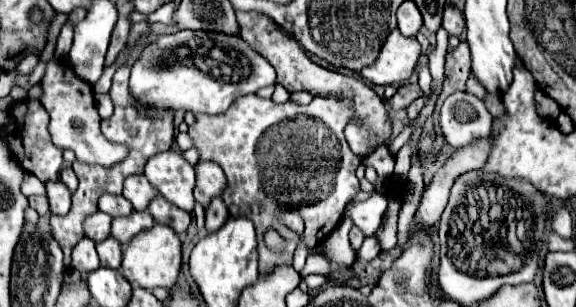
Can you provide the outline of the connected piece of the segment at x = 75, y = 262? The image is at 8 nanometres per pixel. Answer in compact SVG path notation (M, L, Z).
M82 238L74 250L72 250L72 268L86 274L96 268L100 268L100 260L94 248L94 242L90 238Z

